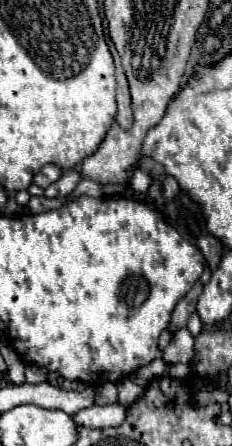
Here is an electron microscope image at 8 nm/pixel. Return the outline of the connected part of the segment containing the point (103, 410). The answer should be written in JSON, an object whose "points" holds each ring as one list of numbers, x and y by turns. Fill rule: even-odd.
{"points":[[120,403,112,405,94,405,88,409,82,409,74,415,74,421,82,427,116,427,124,423,126,407]]}

